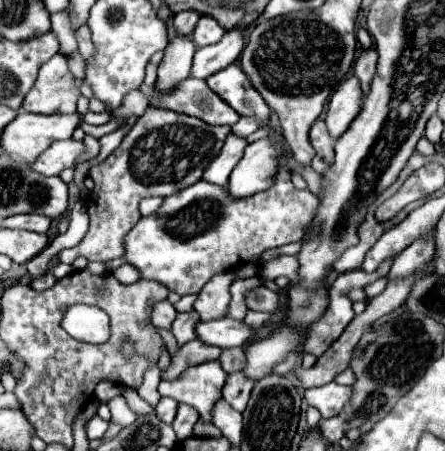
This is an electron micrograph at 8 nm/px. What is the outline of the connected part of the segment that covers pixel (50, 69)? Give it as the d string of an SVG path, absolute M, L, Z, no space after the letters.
M54 55L40 67L40 75L26 95L22 109L28 113L76 113L80 91L74 85L66 55Z

